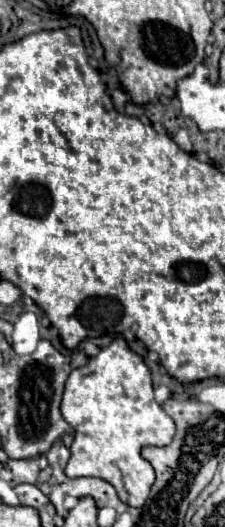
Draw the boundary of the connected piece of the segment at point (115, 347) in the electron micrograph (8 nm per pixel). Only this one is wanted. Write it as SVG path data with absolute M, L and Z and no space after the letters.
M124 338L112 340L110 346L102 348L94 358L88 360L88 364L76 368L70 372L64 396L60 404L62 416L66 422L74 428L74 442L70 446L70 460L66 464L66 476L78 478L78 476L96 476L112 484L120 496L120 500L132 508L144 506L150 488L154 484L154 468L150 462L142 458L144 446L168 446L174 438L176 426L174 420L162 410L162 406L154 400L152 392L152 378L150 370L144 364L144 360L134 354Z

